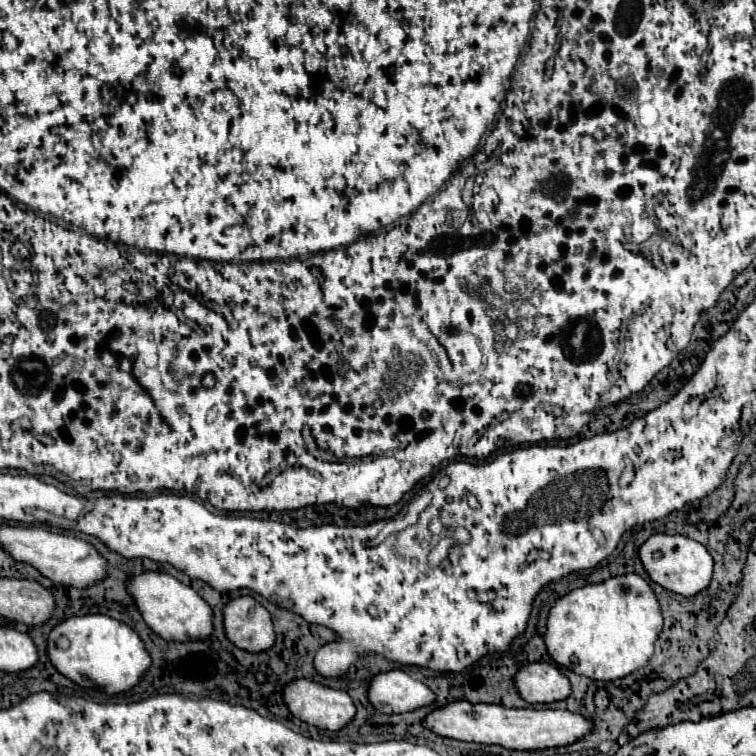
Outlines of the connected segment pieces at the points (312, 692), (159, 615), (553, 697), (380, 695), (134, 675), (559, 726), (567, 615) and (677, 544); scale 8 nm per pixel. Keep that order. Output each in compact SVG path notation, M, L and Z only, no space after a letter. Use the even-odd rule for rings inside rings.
M306 678L292 680L284 686L284 704L288 706L292 716L300 718L306 724L312 724L316 728L326 728L326 730L340 730L356 714L356 706L344 690L334 690L334 688L322 686L318 682L306 680Z
M144 572L128 576L126 582L128 594L134 598L144 622L152 632L164 640L204 640L212 632L212 610L190 586L182 584L170 574L164 572Z
M534 662L520 668L514 676L518 694L530 704L550 704L570 694L570 682L560 670L546 662Z
M394 668L388 672L378 672L370 680L368 700L376 712L398 714L430 704L434 694L428 686L410 678L404 670Z
M102 614L72 616L56 624L48 634L48 658L62 676L84 688L100 688L106 694L136 686L150 666L150 656L138 634L124 622Z
M454 700L440 708L434 708L430 714L424 716L422 722L428 730L438 736L464 740L464 742L480 742L480 744L500 744L510 750L540 750L540 748L554 748L566 746L582 738L590 732L592 724L572 712L566 710L520 710L520 708L506 708L502 704L472 704L468 700Z
M624 574L558 598L548 612L544 642L556 664L592 680L616 680L648 662L660 632L662 614L648 582L638 574Z
M652 534L638 550L638 558L644 564L650 580L660 584L662 588L682 594L694 596L710 584L712 578L712 556L710 552L698 544L696 540L680 534Z

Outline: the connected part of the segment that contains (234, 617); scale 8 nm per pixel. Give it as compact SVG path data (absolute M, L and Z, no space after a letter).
M252 596L232 598L224 606L226 638L242 650L262 652L274 644L274 628L268 610Z

